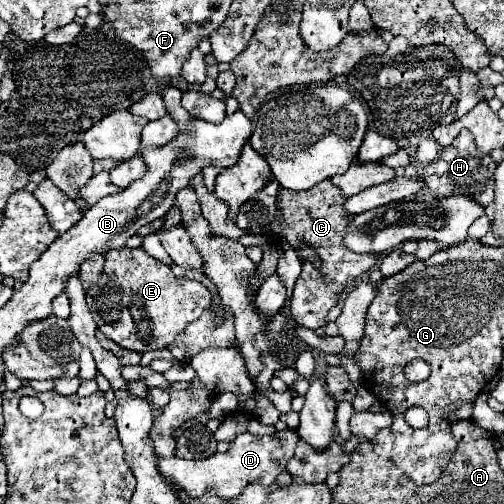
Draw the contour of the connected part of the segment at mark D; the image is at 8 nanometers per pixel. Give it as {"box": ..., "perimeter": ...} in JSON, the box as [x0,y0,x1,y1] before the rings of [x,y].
{"box":[158,430,300,500],"perimeter":[[[284,430],[276,432],[274,436],[252,436],[252,434],[240,434],[232,442],[228,452],[216,452],[210,458],[204,460],[182,460],[182,458],[164,458],[158,464],[158,470],[164,478],[180,484],[182,490],[186,490],[190,496],[202,496],[206,490],[214,488],[216,494],[222,500],[236,498],[248,484],[262,484],[270,486],[274,484],[276,476],[286,470],[286,462],[292,458],[296,442],[300,440],[296,430]]]}

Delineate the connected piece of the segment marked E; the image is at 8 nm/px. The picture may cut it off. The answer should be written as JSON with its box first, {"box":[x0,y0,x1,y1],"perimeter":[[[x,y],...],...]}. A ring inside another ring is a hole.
{"box":[86,248,212,354],"perimeter":[[[120,248],[120,250],[110,250],[106,254],[104,272],[102,272],[98,284],[88,290],[86,300],[88,300],[90,308],[96,310],[98,320],[100,320],[98,328],[106,338],[114,340],[122,348],[142,354],[148,350],[158,350],[158,348],[170,346],[174,342],[176,334],[180,334],[190,322],[198,320],[200,314],[204,312],[204,308],[210,306],[212,294],[208,292],[208,288],[204,284],[200,284],[196,280],[176,278],[172,274],[170,266],[158,262],[142,248]]]}

